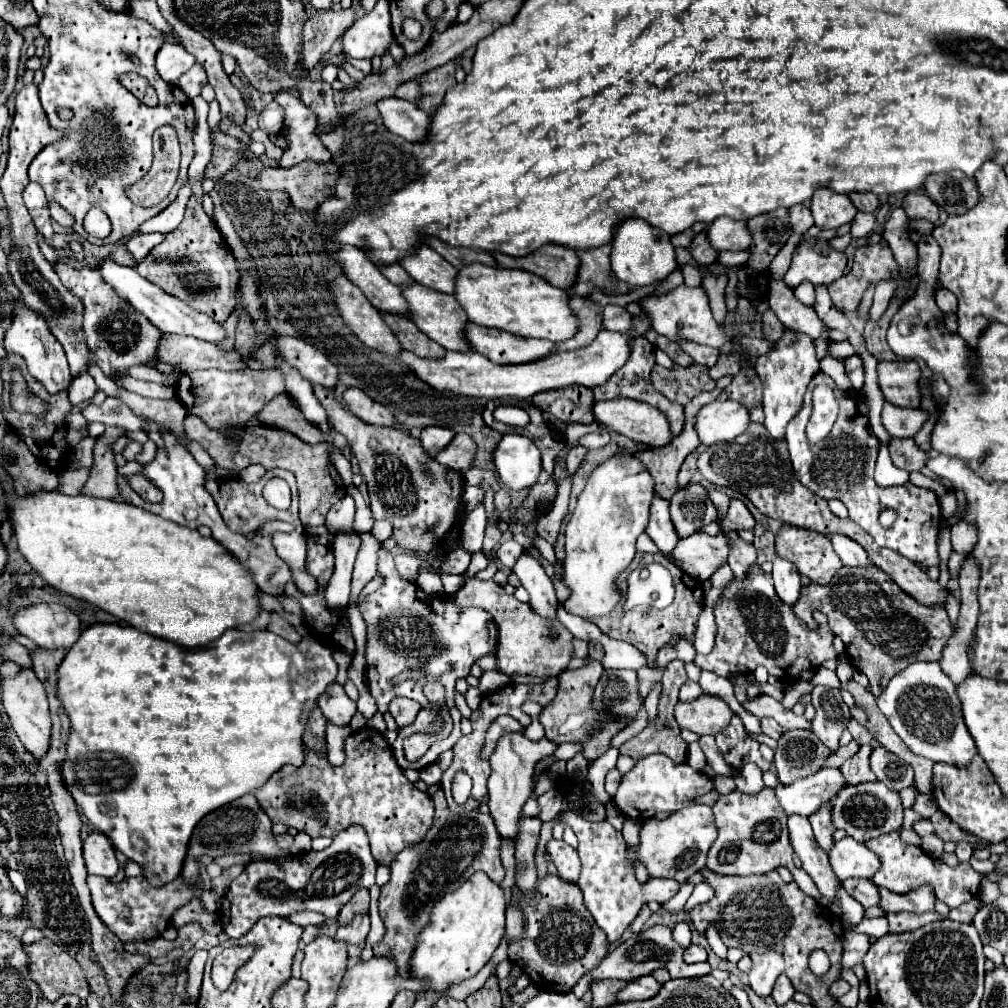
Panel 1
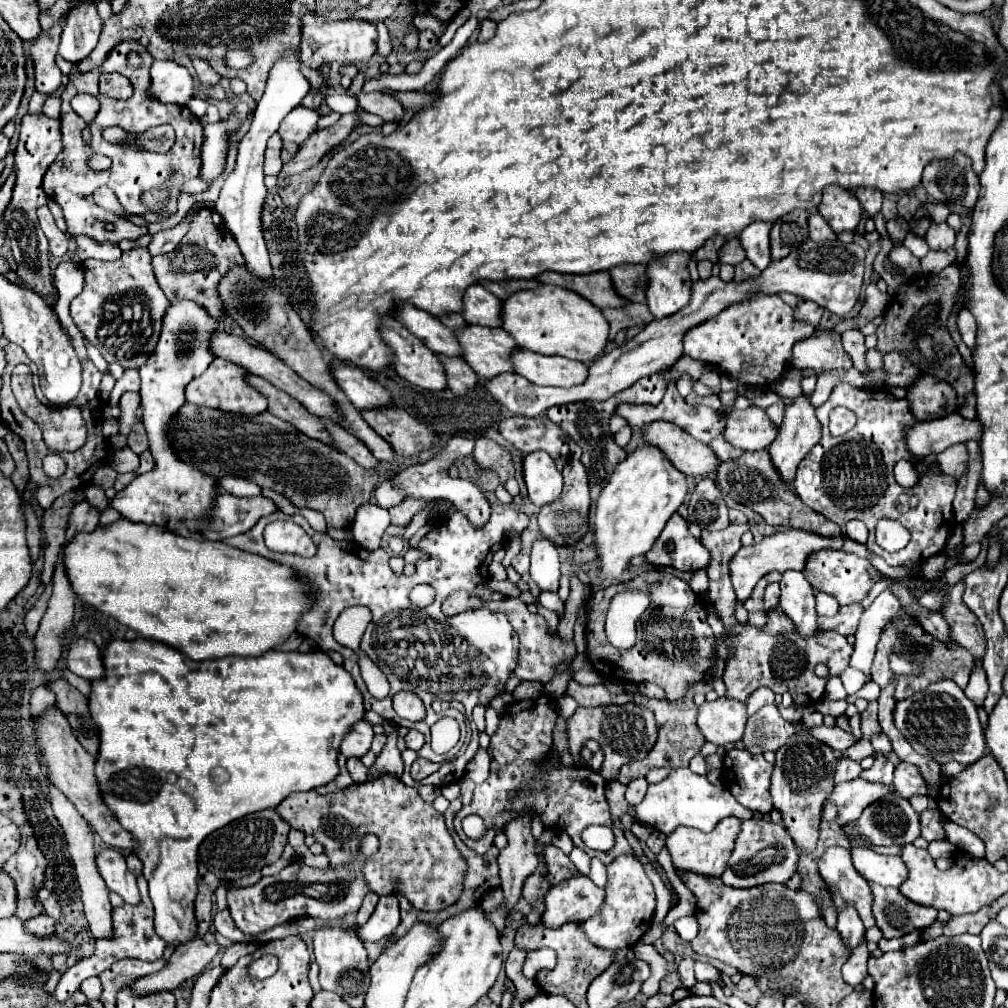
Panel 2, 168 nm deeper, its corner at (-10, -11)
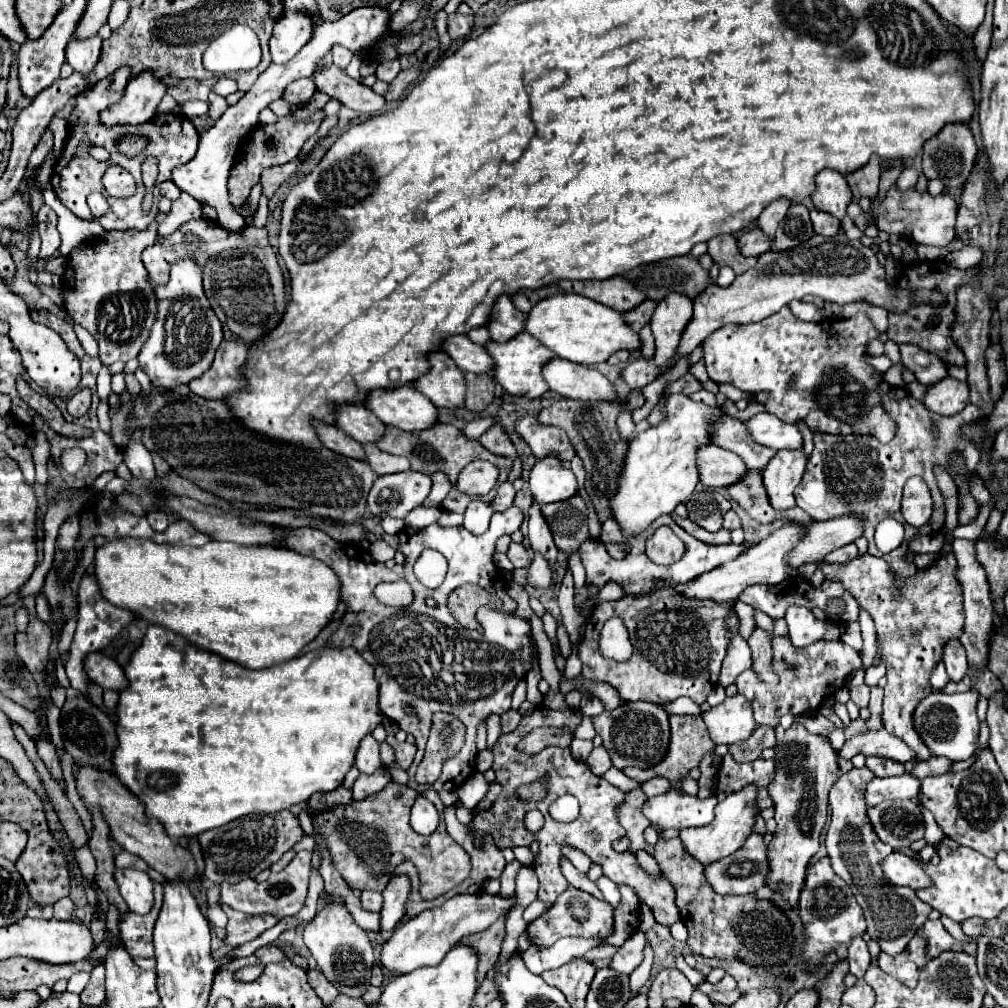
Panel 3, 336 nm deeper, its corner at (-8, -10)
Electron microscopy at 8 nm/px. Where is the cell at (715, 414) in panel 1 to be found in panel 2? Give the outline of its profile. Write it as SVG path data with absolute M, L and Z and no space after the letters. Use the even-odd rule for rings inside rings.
M748 407L744 411L730 411L726 423L726 441L742 447L744 451L760 451L770 447L778 435L778 425L774 425L766 411L758 407Z

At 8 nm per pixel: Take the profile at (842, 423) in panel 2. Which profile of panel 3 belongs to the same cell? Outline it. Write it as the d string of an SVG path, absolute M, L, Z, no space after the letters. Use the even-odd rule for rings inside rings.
M784 306L784 310L764 318L764 322L722 326L720 330L714 330L714 334L702 342L702 350L708 376L714 382L728 382L748 394L768 390L770 398L766 402L766 412L776 414L784 422L804 420L810 430L822 430L828 434L874 434L880 442L890 442L894 438L896 424L888 418L880 404L880 396L876 394L876 386L882 378L874 378L872 366L862 360L866 344L876 336L878 330L866 314L856 314L844 320L834 317L814 323L798 320L790 308ZM790 380L796 380L796 384L790 386Z

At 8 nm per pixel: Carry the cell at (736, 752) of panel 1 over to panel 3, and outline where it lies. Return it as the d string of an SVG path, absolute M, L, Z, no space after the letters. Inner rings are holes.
M726 754L718 770L716 798L724 800L728 794L742 790L742 786L754 784L758 788L758 798L756 798L758 810L770 808L772 800L766 792L766 786L772 782L772 778L774 778L774 760L758 758L754 762L736 762L730 754Z

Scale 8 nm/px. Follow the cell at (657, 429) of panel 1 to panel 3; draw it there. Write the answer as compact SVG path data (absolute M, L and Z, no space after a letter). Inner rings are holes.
M714 444L700 446L700 450L696 452L696 468L700 474L700 482L714 488L738 482L748 470L744 462L736 458L736 454Z

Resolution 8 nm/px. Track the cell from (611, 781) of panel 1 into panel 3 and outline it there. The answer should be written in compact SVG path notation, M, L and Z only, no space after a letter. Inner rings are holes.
M652 778L648 782L642 782L640 784L640 790L646 794L646 796L656 796L656 794L662 794L670 788L670 782L666 778Z

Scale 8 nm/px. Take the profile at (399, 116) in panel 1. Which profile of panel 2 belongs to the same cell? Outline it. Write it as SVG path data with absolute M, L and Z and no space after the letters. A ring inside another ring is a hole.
M358 91L356 95L356 101L358 105L368 111L368 113L374 113L378 117L382 117L384 121L390 121L390 119L402 119L404 117L404 107L388 93L380 93L380 91Z

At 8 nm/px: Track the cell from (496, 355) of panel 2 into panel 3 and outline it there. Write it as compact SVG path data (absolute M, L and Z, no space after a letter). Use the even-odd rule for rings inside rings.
M520 332L516 334L516 338L508 340L508 342L486 342L484 348L488 350L490 358L494 360L494 368L492 368L492 378L510 394L514 396L526 396L526 398L538 398L548 390L548 384L544 382L544 378L540 376L540 368L544 362L548 362L548 358L554 358L554 354L540 342L536 342L528 332Z

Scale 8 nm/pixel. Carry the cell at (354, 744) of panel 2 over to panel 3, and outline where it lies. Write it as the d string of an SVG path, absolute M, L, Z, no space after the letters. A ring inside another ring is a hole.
M366 734L366 738L360 740L354 766L364 774L372 774L376 768L382 766L382 760L378 756L378 742L374 740L372 734Z

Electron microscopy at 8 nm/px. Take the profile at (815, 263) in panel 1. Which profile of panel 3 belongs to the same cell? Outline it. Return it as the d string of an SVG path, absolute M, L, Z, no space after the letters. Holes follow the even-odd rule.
M844 232L836 234L834 238L824 236L812 236L808 242L784 250L774 252L768 250L758 256L758 268L746 270L744 274L736 276L736 280L722 288L718 284L706 286L704 292L700 292L694 298L694 314L692 322L684 328L684 334L680 336L680 346L676 350L676 358L668 362L668 366L656 366L654 356L644 358L638 356L636 360L628 362L628 366L622 370L622 380L630 388L642 388L648 382L656 380L658 374L666 372L672 364L676 364L680 358L688 356L708 334L718 330L724 324L748 324L748 322L760 322L766 316L778 312L782 306L786 306L790 300L802 300L804 296L818 296L824 302L834 304L850 304L856 300L870 300L876 306L882 306L886 310L904 312L910 306L910 294L904 290L888 290L888 284L884 280L884 268L878 264L876 254L864 246L860 240L848 240Z

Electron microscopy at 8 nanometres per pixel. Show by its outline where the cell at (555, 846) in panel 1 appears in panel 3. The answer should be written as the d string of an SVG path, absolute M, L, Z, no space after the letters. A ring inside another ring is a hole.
M566 888L564 894L558 896L554 906L546 910L540 918L536 918L532 924L528 924L528 936L532 944L536 946L552 946L558 938L564 936L596 936L596 938L608 938L612 934L612 912L614 908L606 900L598 900L592 894L586 894L576 888Z

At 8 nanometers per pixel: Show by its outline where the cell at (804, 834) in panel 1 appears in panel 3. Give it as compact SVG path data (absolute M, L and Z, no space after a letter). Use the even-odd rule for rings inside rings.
M852 938L850 946L848 946L848 962L850 962L850 972L856 974L858 978L862 978L868 964L872 962L872 956L868 952L864 938Z

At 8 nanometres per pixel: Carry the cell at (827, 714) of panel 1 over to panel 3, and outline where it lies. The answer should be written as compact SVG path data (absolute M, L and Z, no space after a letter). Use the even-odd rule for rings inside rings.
M864 766L864 768L852 768L850 772L840 774L840 778L834 782L830 790L832 822L826 834L826 848L832 860L834 872L848 882L848 886L856 894L858 904L864 910L870 938L876 940L886 954L896 956L910 942L912 934L916 934L916 930L924 926L932 908L922 900L918 900L912 888L888 884L888 880L880 870L880 860L886 858L892 852L892 848L880 842L880 838L876 838L876 832L872 830L866 816L864 790L866 790L866 784L872 780L872 776L874 774Z

